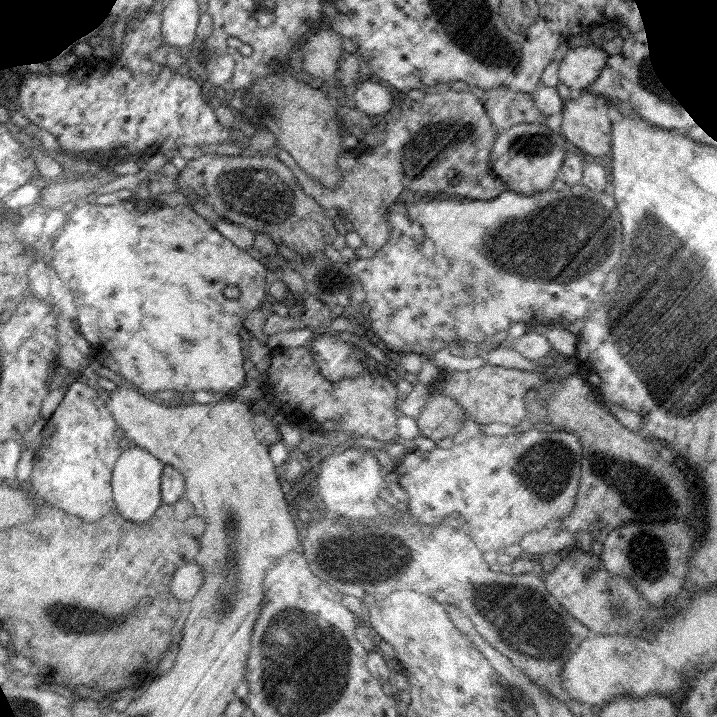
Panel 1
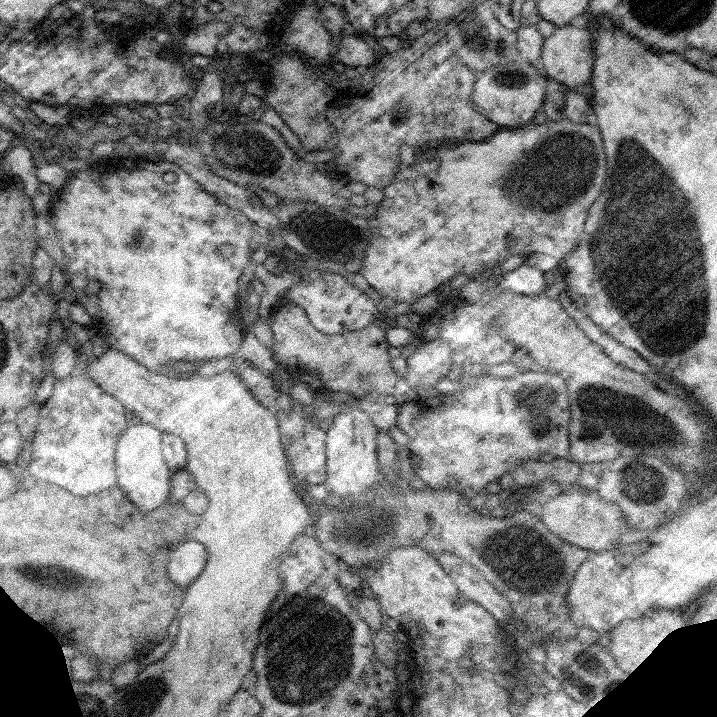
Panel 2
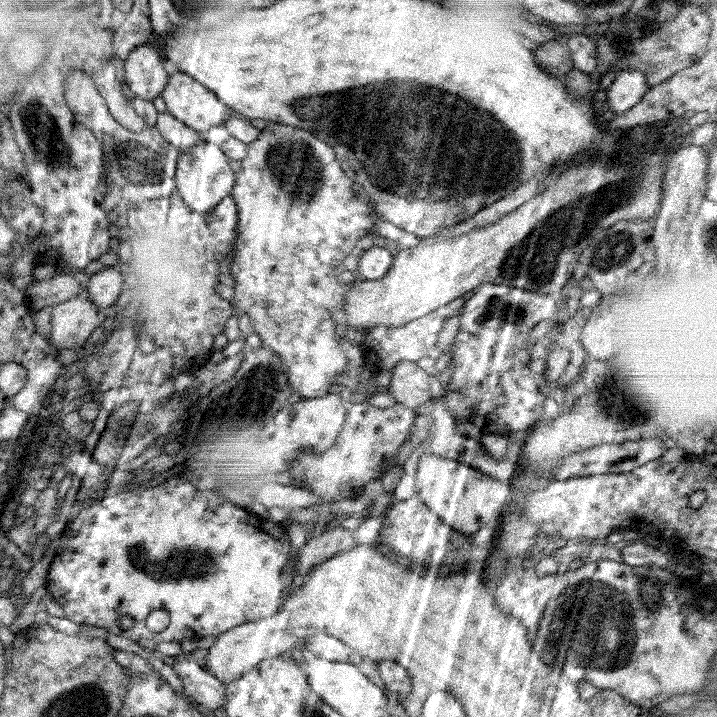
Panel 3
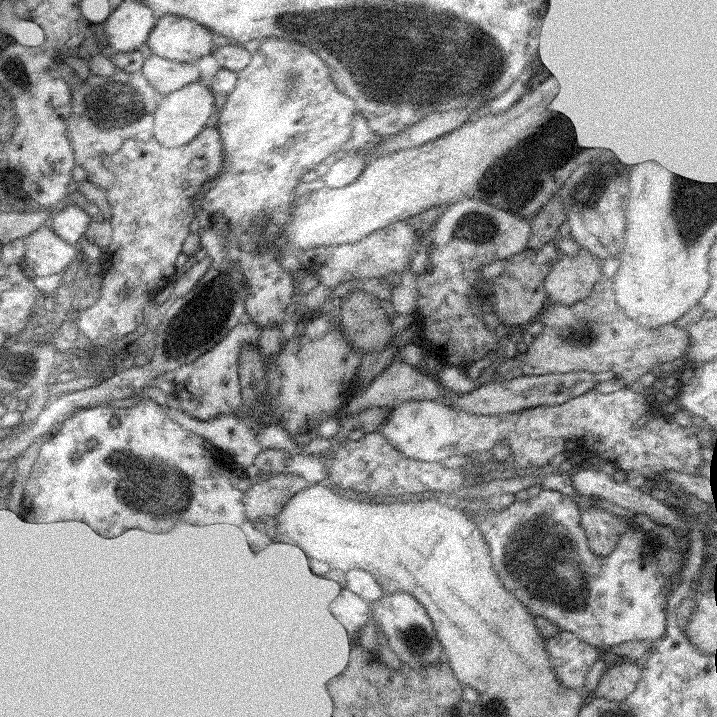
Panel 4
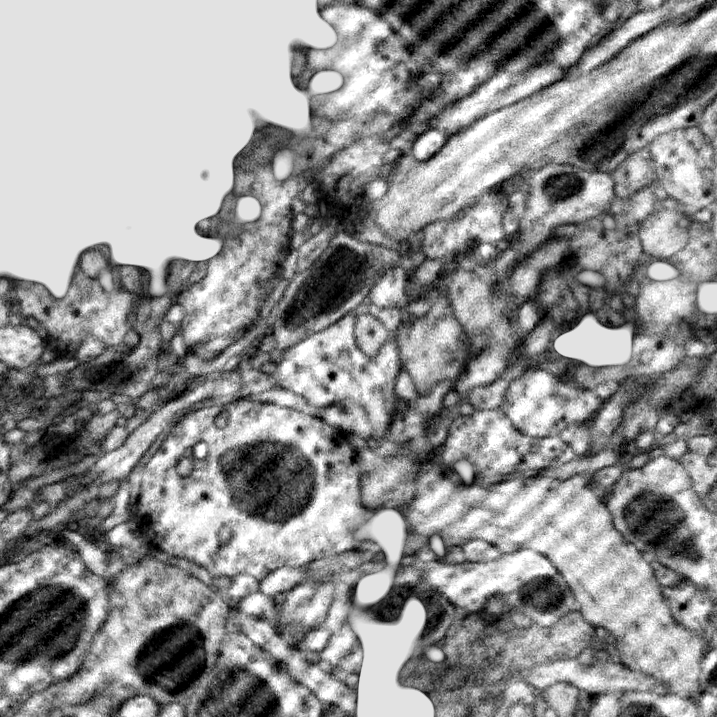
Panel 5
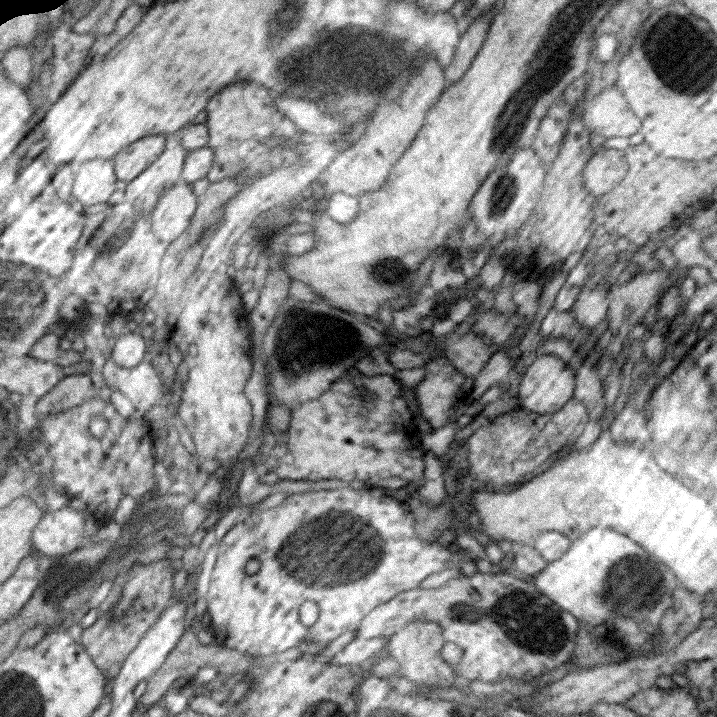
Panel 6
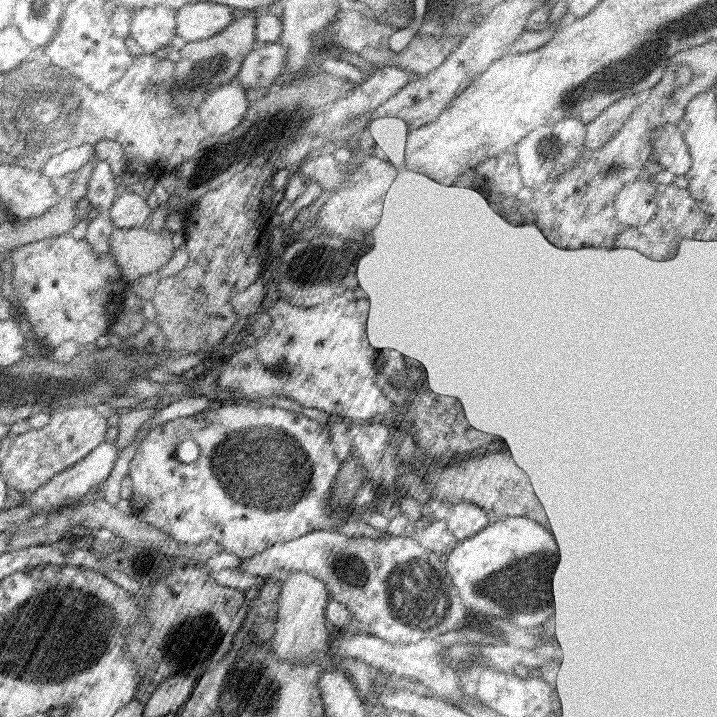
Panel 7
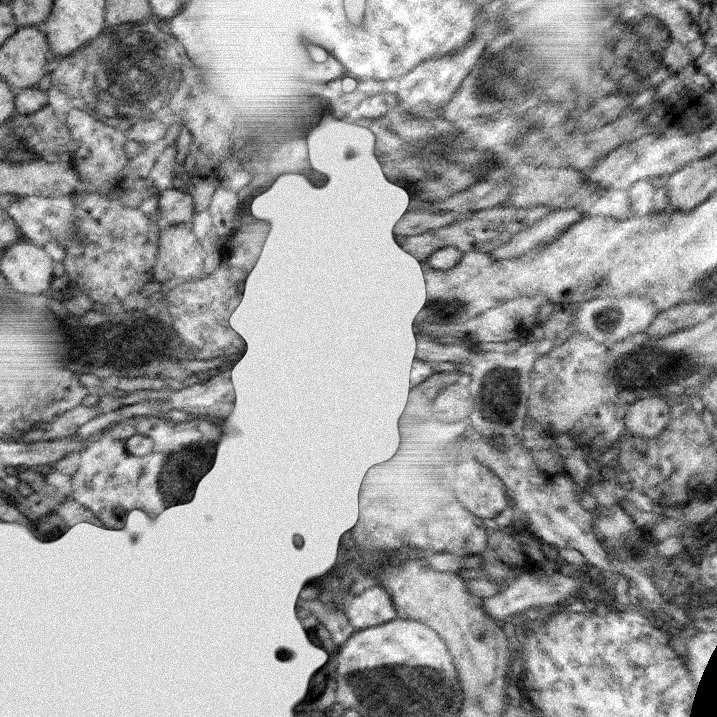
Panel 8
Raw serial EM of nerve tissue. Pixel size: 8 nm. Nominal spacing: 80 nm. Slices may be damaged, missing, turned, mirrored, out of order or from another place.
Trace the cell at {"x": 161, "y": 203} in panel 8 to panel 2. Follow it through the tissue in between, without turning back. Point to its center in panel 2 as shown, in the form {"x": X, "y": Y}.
{"x": 354, "y": 52}

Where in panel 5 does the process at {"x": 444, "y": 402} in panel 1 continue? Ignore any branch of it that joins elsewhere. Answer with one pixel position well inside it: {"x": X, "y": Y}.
{"x": 472, "y": 303}

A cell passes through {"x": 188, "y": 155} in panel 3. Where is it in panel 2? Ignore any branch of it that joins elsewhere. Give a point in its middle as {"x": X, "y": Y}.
{"x": 509, "y": 96}

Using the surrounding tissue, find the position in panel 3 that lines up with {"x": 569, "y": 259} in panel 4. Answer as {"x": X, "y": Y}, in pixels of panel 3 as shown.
{"x": 598, "y": 314}

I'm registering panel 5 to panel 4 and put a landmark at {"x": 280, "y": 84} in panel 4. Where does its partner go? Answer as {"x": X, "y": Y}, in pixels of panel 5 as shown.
{"x": 351, "y": 55}

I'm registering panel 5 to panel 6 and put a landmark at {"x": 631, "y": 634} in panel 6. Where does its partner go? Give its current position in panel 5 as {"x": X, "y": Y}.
{"x": 506, "y": 634}

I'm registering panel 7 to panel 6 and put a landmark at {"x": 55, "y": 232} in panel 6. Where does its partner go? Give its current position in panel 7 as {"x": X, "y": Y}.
{"x": 106, "y": 55}

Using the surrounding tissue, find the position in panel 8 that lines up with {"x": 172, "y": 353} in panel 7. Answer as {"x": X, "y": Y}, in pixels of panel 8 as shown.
{"x": 169, "y": 351}

